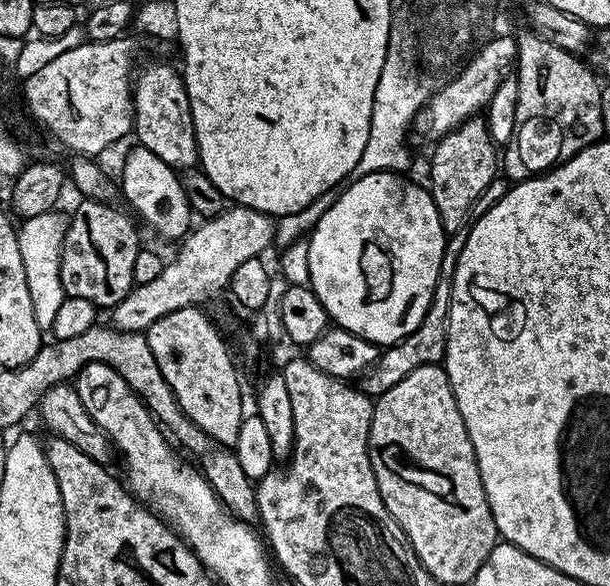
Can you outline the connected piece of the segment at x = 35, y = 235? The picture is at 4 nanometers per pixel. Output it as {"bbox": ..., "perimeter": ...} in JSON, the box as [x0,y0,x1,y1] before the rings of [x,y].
{"bbox":[17,209,70,331],"perimeter":[[[53,209],[23,220],[17,230],[28,291],[32,296],[33,313],[36,314],[36,323],[44,331],[49,330],[52,321],[56,319],[57,310],[60,309],[66,296],[63,283],[60,281],[60,257],[70,220],[66,213],[62,214],[59,211]]]}

